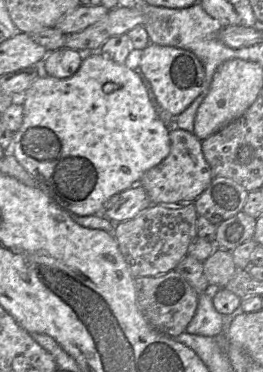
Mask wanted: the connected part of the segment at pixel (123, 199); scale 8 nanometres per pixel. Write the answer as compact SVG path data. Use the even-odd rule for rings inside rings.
M136 184L106 201L98 214L115 222L134 218L152 205L145 189Z

